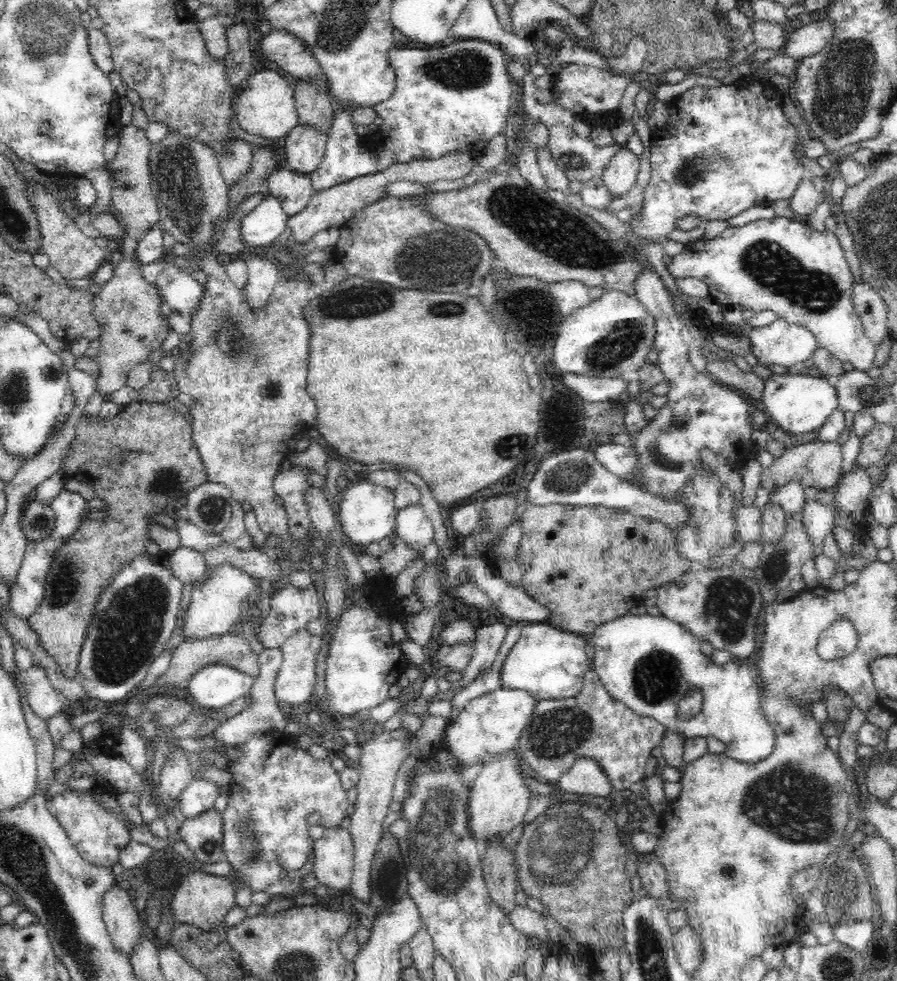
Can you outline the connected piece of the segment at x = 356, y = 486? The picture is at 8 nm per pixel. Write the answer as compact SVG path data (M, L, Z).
M355 479L340 502L340 520L344 531L342 534L350 536L348 541L355 544L368 545L371 542L380 542L395 532L395 519L398 515L395 506L395 495L389 488L377 486L369 480Z

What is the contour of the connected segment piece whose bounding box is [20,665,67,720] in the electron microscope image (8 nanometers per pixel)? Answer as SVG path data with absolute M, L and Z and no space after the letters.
M31 666L20 674L23 688L32 710L44 720L54 718L67 708L67 702L60 701L59 692L53 687L48 675L40 666Z

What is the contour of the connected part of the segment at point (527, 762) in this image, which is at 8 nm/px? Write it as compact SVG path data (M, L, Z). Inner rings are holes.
M592 666L585 674L585 683L581 693L564 700L539 700L534 713L520 735L518 752L525 768L541 783L557 783L560 778L573 766L580 757L592 758L610 779L615 790L628 790L634 782L644 781L646 778L646 760L650 758L653 748L661 744L666 734L666 727L655 718L636 714L608 694L597 672Z

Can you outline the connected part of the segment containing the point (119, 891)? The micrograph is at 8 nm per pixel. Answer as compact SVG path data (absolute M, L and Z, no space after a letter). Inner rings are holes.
M114 884L103 896L103 921L115 947L124 954L132 954L137 936L144 933L138 912L132 906L126 890Z

